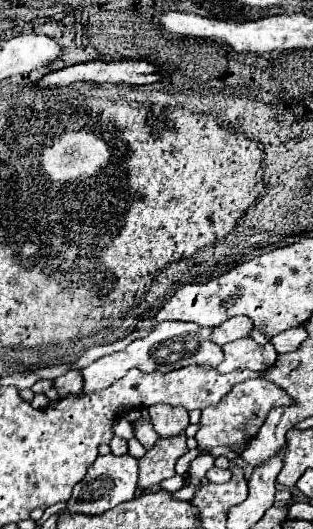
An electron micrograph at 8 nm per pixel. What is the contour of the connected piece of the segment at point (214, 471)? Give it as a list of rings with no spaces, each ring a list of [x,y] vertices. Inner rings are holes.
[[[212,467],[208,473],[206,473],[206,479],[208,481],[214,481],[214,483],[226,483],[230,479],[230,469],[218,469],[218,467]]]

